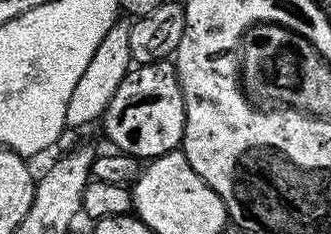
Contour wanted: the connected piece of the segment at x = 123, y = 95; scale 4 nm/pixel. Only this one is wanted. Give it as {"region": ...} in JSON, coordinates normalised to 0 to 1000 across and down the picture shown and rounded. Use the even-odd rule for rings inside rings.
{"region":[[[517,252],[480,256],[462,274],[411,274],[369,333],[356,385],[344,385],[344,419],[332,419],[326,466],[314,474],[308,534],[314,564],[341,598],[347,628],[387,650],[414,675],[486,667],[505,650],[529,650],[556,611],[556,543],[562,538],[562,453],[556,449],[556,372],[532,325],[532,278]]]}

